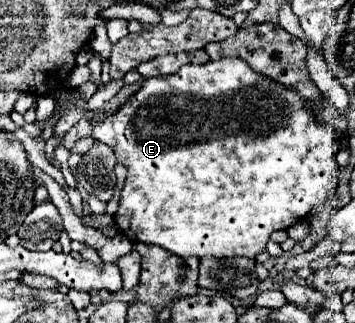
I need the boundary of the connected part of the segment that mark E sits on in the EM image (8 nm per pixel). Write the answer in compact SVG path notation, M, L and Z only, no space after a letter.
M222 58L218 62L206 62L202 66L196 64L186 64L182 66L176 74L168 76L158 76L158 78L144 78L142 90L126 102L126 106L118 108L118 114L112 114L92 130L92 138L98 142L110 146L116 154L116 162L126 166L128 176L126 184L120 192L120 202L118 210L114 214L118 230L132 242L144 242L144 244L154 244L162 246L164 250L170 250L172 254L180 258L238 258L246 256L254 260L260 252L266 250L266 242L270 240L270 234L274 230L286 230L292 224L300 222L316 204L322 200L330 198L332 192L336 190L338 182L338 166L336 166L336 152L338 152L338 134L324 126L320 120L314 118L310 110L304 108L304 100L294 94L294 90L284 88L282 84L256 74L242 58Z

